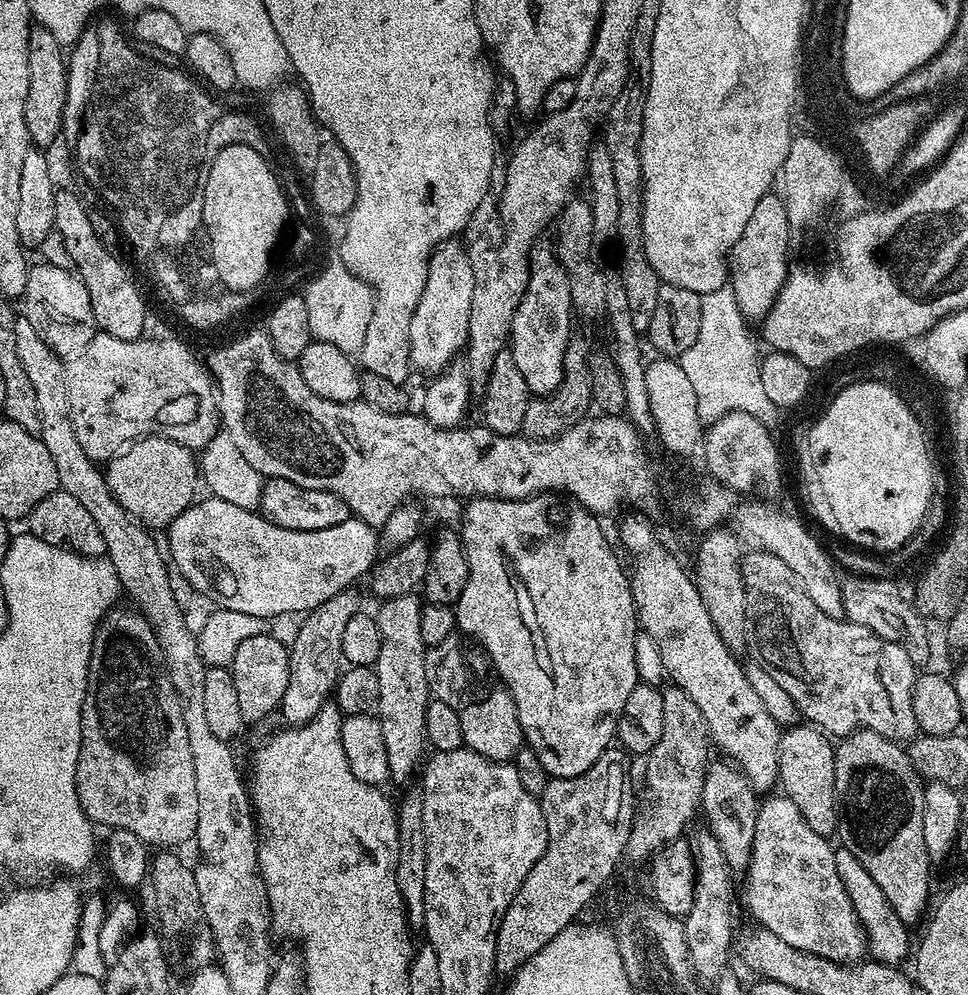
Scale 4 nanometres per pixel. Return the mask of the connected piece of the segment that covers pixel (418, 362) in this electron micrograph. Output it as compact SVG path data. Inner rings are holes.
M456 238L445 240L428 260L426 286L410 318L410 358L417 373L440 374L461 355L468 343L470 302L474 302L474 270L465 245L460 242Z

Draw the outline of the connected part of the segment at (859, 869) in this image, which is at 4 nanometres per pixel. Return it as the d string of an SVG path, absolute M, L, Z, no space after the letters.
M840 846L835 849L835 854L834 866L838 866L838 878L842 880L842 886L846 886L846 894L850 894L854 914L858 914L860 925L864 927L864 933L868 939L867 955L881 964L899 965L901 963L899 960L910 952L910 944L908 948L909 925L904 924L902 918L898 918L898 914L894 914L894 906L886 902L886 894L882 894L878 882L870 878L866 866L862 866L862 862L858 862L858 858L850 854L850 850Z

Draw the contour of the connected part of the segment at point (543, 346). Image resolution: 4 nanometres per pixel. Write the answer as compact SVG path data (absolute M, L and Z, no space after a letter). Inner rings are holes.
M537 246L530 254L530 278L526 282L526 294L514 310L510 351L514 363L533 397L549 396L564 377L564 359L568 340L574 334L572 328L574 309L570 298L570 282L566 270L562 270L560 260L551 247Z

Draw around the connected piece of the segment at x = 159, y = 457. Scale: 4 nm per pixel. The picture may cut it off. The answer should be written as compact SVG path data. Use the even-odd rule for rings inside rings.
M146 436L125 447L106 464L108 489L115 494L116 501L126 511L140 521L149 530L167 529L178 514L184 512L197 499L196 480L198 484L198 460L193 449L182 446L165 436Z

